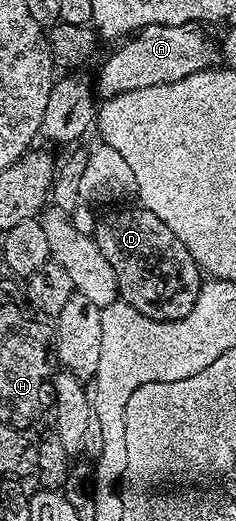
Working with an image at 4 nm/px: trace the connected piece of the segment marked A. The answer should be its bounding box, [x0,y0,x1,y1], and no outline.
[95,24,219,98]

